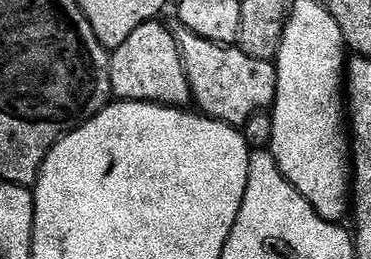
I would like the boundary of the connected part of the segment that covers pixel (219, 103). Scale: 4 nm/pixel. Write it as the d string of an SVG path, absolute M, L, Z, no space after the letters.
M179 25L177 29L173 31L174 42L188 76L193 105L201 113L242 128L253 114L273 107L278 83L278 68L273 61L256 60L239 50L237 45L217 46L212 40L198 38L196 32L186 26Z

